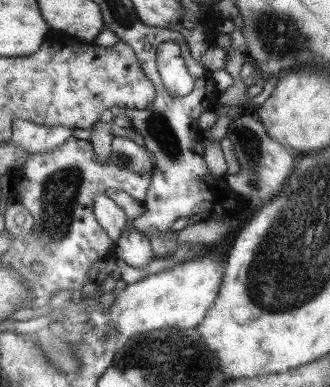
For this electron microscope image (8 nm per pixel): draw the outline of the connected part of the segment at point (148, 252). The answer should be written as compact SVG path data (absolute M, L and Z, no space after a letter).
M129 220L127 226L118 242L114 244L114 253L134 268L145 268L154 258L149 238L133 226L133 220Z

